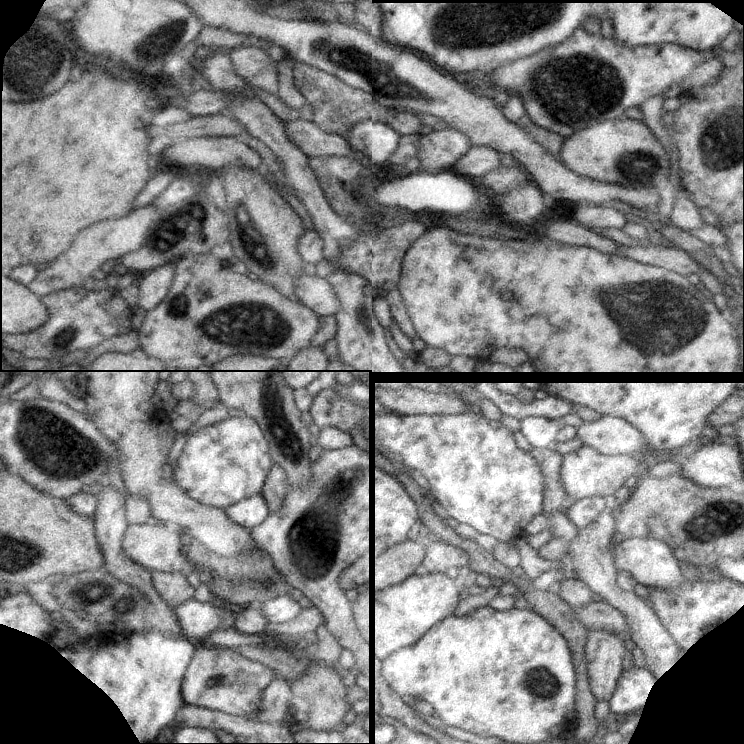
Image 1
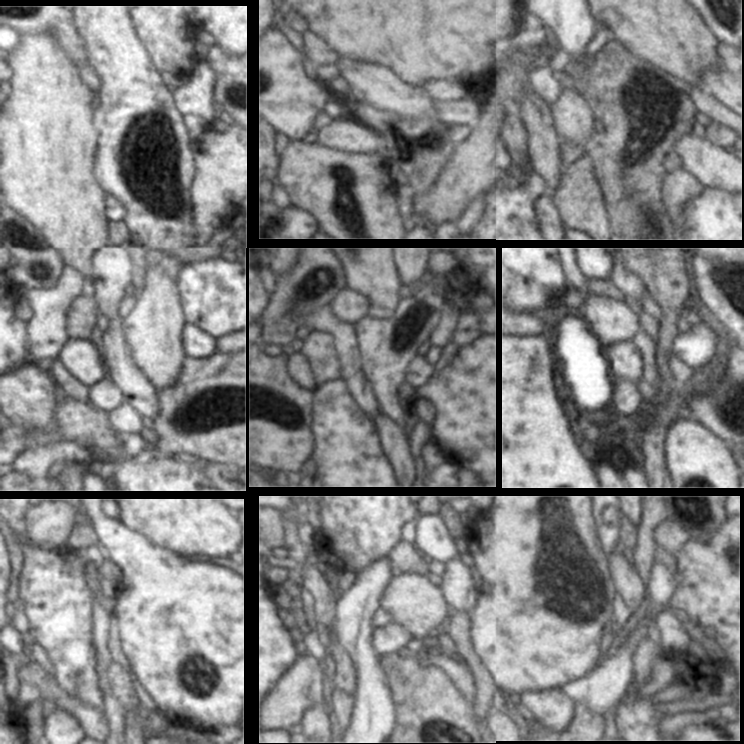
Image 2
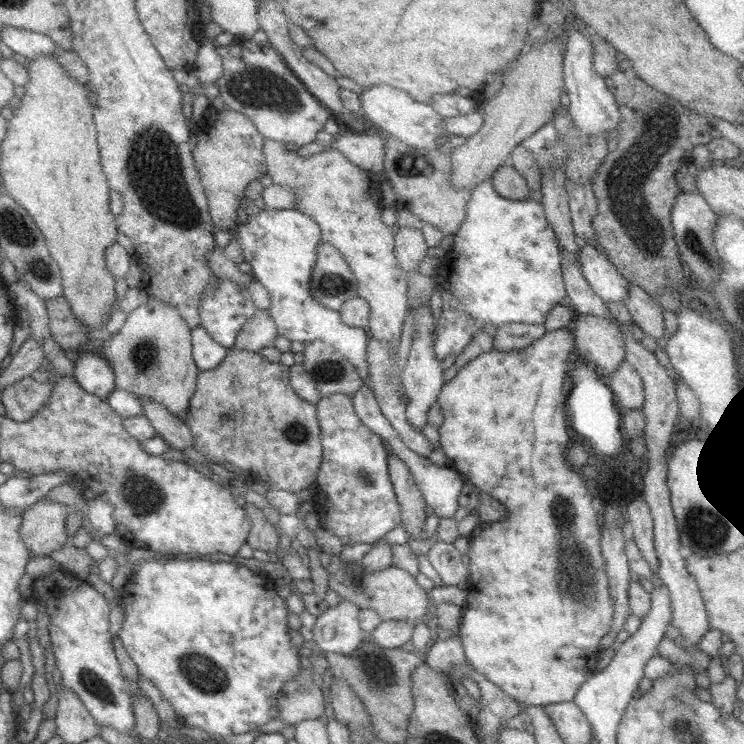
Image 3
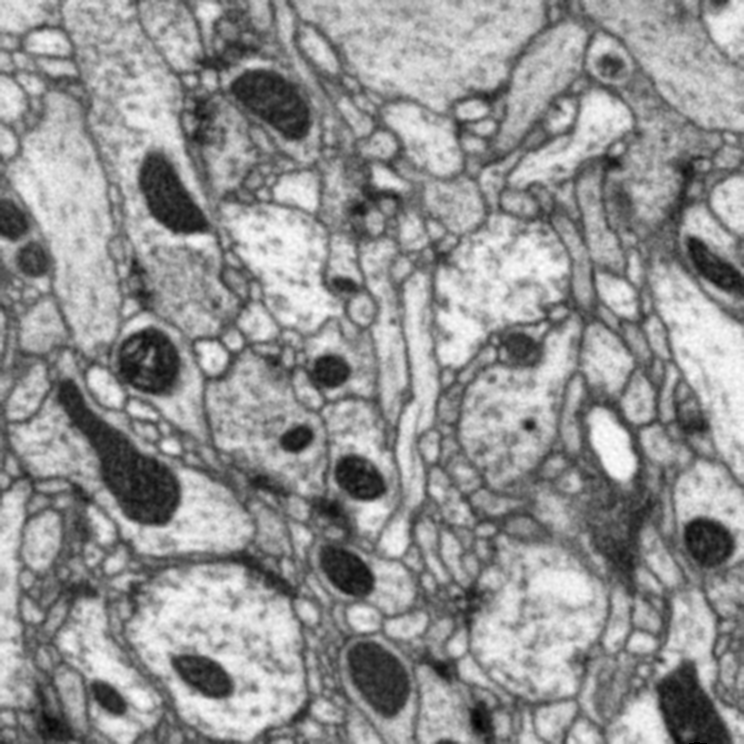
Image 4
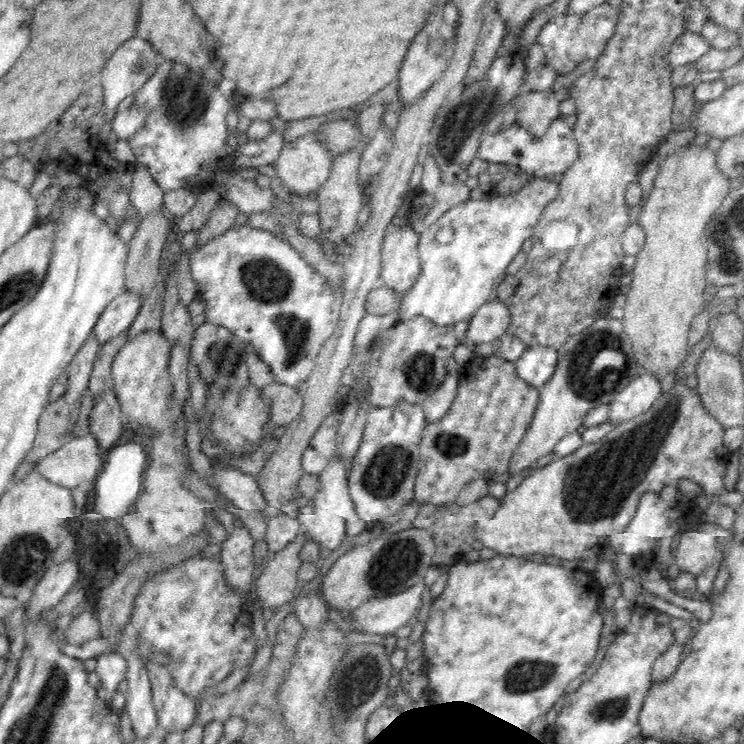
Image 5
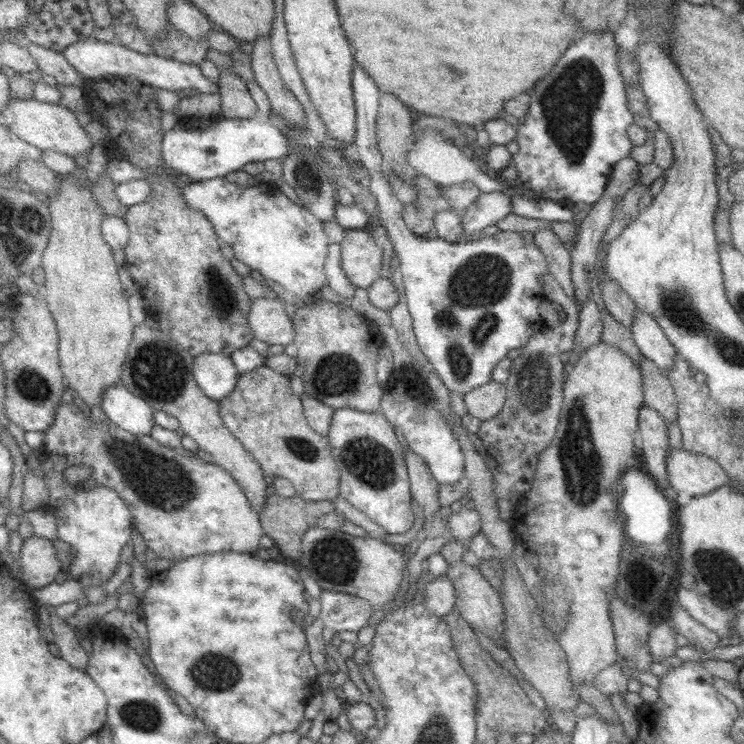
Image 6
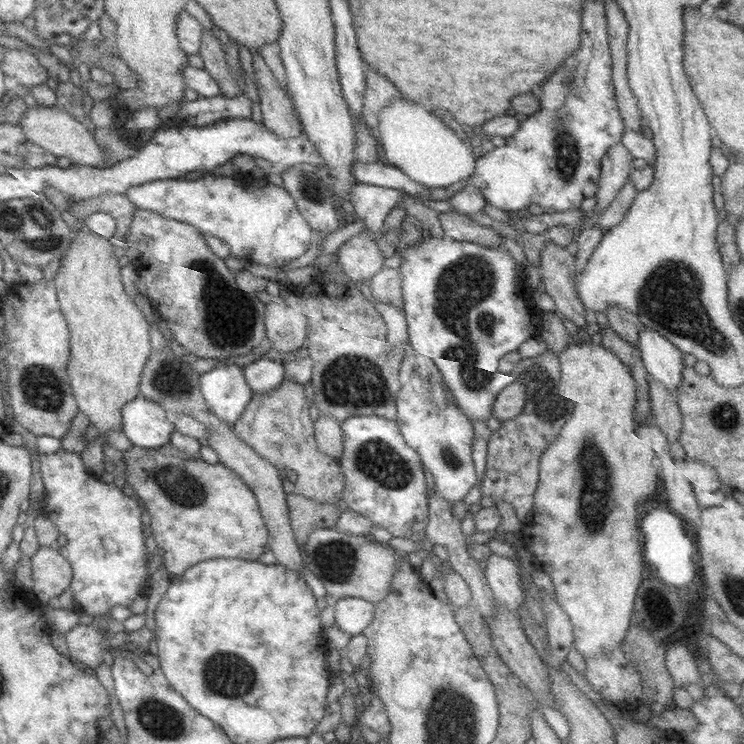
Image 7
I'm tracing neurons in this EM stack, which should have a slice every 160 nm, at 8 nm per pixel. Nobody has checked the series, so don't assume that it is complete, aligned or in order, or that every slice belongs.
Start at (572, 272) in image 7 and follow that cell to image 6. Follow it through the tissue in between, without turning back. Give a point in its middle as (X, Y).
(551, 245)

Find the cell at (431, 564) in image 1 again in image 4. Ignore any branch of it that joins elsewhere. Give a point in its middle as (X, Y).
(273, 537)

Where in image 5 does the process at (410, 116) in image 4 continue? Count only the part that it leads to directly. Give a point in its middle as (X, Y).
(303, 166)

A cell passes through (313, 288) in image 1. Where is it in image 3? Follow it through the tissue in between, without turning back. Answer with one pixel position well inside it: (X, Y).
(411, 249)

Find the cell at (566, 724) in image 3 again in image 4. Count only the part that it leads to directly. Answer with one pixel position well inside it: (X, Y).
(585, 743)

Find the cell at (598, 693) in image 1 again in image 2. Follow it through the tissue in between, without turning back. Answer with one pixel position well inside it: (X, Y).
(301, 687)

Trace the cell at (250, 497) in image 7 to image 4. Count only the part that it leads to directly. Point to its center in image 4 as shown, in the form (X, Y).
(163, 509)

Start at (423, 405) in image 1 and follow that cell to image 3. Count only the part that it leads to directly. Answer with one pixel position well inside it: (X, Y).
(413, 503)

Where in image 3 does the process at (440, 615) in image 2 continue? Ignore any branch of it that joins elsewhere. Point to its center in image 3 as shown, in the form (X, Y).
(395, 595)

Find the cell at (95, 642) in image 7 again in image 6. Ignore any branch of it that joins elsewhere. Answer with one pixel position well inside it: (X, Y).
(64, 636)

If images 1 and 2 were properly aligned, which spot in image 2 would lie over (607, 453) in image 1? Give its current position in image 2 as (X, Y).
(444, 607)

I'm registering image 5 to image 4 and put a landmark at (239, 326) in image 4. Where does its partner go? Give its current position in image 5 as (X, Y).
(512, 326)

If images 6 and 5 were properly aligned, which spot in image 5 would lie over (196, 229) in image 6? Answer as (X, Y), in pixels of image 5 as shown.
(555, 229)

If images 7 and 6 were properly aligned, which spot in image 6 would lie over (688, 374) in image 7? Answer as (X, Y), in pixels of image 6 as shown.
(697, 378)

